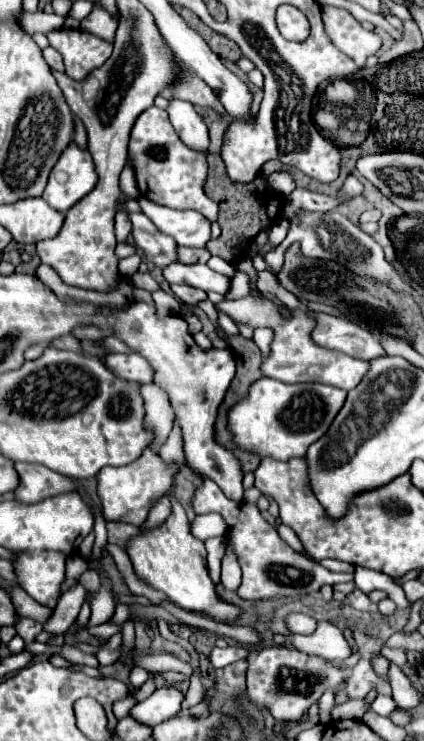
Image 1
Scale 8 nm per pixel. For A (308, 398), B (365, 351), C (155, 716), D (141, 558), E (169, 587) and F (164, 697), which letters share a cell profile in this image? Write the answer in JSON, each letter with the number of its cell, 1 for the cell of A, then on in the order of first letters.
{"A":1,"B":2,"C":3,"D":4,"E":4,"F":3}

